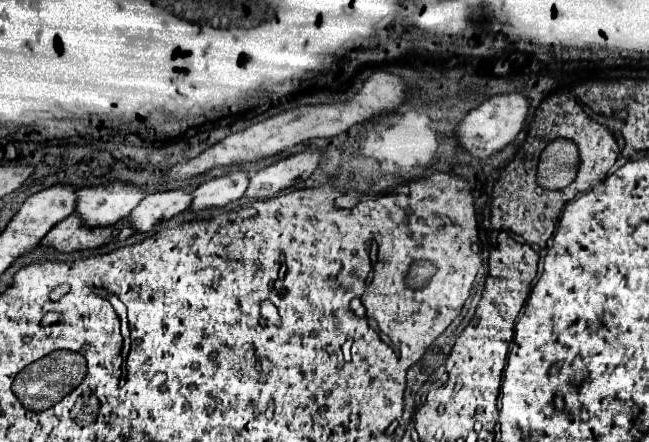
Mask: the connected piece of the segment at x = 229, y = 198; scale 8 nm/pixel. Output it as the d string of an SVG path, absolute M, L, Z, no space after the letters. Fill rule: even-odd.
M236 172L236 174L208 180L192 192L190 210L200 212L200 210L210 210L210 208L224 208L226 204L242 198L246 186L248 186L246 172Z

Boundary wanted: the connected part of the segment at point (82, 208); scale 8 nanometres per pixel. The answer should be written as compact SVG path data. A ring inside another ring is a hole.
M124 182L82 188L76 192L74 212L86 228L108 228L128 216L144 196L146 192L142 188Z

